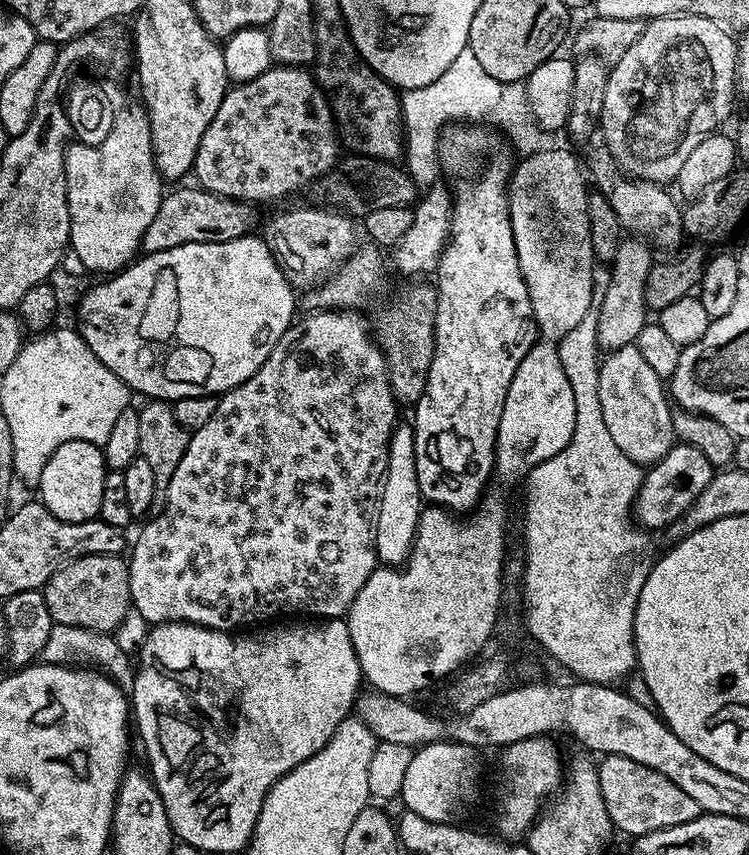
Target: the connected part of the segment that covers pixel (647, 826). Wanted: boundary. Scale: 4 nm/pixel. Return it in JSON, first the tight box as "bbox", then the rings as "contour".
{"bbox":[596,756,702,838],"contour":[[[604,756],[599,761],[596,773],[602,802],[606,802],[612,827],[617,833],[625,832],[628,838],[650,834],[666,826],[682,826],[682,822],[690,822],[702,814],[698,802],[682,794],[682,790],[678,790],[670,778],[638,762],[630,762],[630,758]]]}

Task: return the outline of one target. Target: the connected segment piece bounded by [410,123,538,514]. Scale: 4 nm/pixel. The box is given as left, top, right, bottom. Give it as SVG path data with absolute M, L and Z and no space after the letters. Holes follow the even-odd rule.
M454 123L444 128L440 136L441 169L452 176L464 177L457 182L456 188L454 184L448 243L444 245L444 253L440 255L434 273L434 358L430 362L430 374L426 374L426 390L414 406L416 413L410 417L418 490L429 505L453 514L471 513L485 495L488 479L493 479L498 422L502 418L510 382L514 370L518 370L522 358L528 356L538 340L536 319L532 316L528 291L520 274L508 213L508 186L514 171L514 152L507 143L500 144L499 135L496 137L480 127L484 126ZM480 160L484 160L480 176L468 176L479 166Z

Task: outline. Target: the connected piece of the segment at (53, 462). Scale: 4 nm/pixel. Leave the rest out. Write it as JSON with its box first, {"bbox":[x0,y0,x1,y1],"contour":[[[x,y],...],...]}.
{"bbox":[38,442,106,522],"contour":[[[65,442],[58,446],[54,454],[50,454],[50,462],[46,462],[46,470],[42,470],[42,478],[38,485],[39,503],[45,504],[62,522],[86,522],[97,519],[102,506],[102,482],[106,465],[104,450],[101,445],[90,442]]]}

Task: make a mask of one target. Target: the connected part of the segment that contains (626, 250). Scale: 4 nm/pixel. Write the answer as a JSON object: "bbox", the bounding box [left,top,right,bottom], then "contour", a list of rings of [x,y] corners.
{"bbox":[598,239,654,353],"contour":[[[621,239],[610,262],[610,286],[606,286],[606,294],[598,312],[598,346],[605,353],[614,352],[627,344],[635,344],[638,334],[644,329],[645,324],[649,323],[650,309],[644,303],[644,287],[646,274],[650,274],[653,263],[654,249],[647,240]]]}

